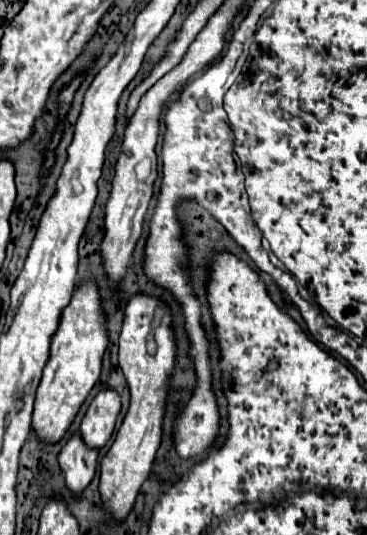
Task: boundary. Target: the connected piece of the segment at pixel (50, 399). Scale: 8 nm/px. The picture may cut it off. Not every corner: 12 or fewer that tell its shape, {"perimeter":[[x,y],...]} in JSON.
{"perimeter":[[98,289],[74,291],[36,391],[40,443],[66,435],[100,377]]}

